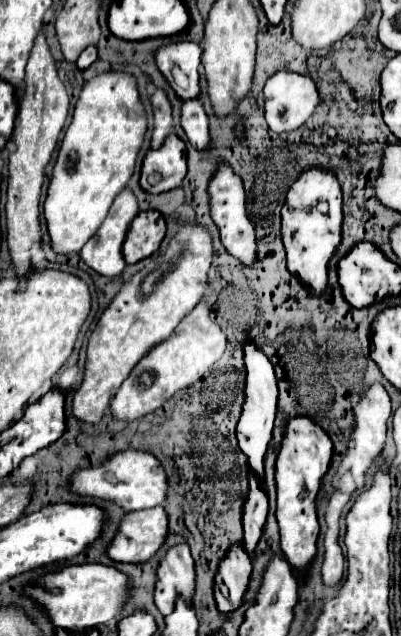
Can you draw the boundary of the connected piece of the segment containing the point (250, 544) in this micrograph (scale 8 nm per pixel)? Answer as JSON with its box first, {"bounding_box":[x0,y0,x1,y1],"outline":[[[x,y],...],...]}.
{"bounding_box":[243,470,267,554],"outline":[[[249,470],[249,494],[245,498],[245,510],[243,510],[243,530],[245,530],[243,546],[249,554],[253,554],[261,538],[265,520],[267,520],[267,492],[257,482],[253,470]]]}

